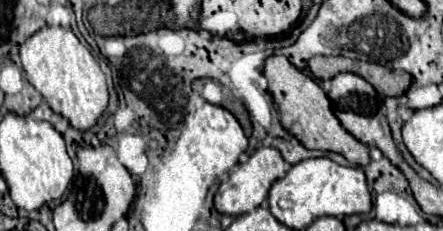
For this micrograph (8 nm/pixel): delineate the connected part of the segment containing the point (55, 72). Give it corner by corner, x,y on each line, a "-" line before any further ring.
52,25
42,27
20,47
20,59
26,77
34,85
34,89
40,91
42,97
50,103
50,107
62,117
66,117
70,125
78,131
90,129
104,113
108,105
106,77
94,55
86,49
86,45
78,41
72,29

